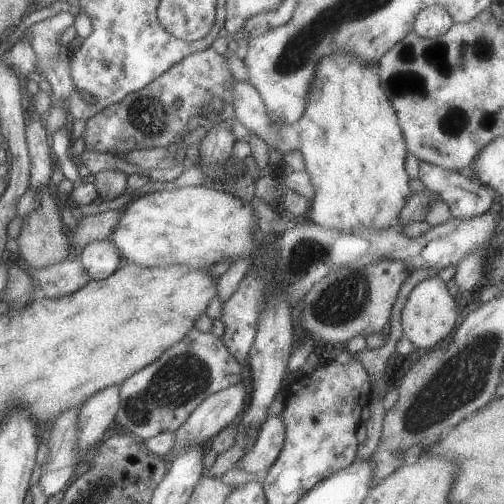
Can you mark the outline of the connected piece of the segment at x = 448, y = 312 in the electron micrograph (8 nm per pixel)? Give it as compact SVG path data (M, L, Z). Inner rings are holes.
M439 277L418 282L410 291L400 311L402 334L413 343L415 348L431 348L443 340L455 324L458 300L453 296L451 285L442 282Z

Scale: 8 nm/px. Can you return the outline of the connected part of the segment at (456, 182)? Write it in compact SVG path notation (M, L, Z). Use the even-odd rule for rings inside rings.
M420 161L417 178L421 179L427 191L438 195L448 206L453 218L476 217L496 205L494 192L477 182L469 172L446 171Z

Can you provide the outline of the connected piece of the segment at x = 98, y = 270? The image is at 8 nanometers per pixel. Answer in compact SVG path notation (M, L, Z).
M109 239L90 242L75 254L87 271L89 281L106 279L122 265L117 249Z

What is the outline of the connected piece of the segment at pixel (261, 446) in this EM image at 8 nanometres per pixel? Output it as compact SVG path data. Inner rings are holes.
M269 415L260 426L256 441L236 462L237 468L254 472L264 478L266 470L273 464L284 443L284 422L281 415Z

